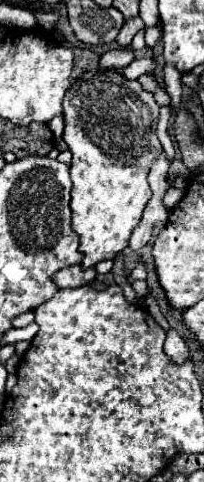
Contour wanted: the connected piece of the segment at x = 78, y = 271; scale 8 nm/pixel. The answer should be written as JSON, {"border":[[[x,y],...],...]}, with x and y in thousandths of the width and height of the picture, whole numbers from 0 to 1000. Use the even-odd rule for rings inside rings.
{"border":[[[343,550],[284,562],[284,571],[265,571],[265,587],[284,600],[373,600],[373,595],[431,591],[461,575],[471,575],[461,554],[412,562],[392,550]]]}

